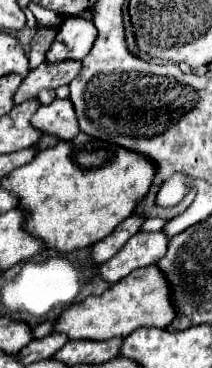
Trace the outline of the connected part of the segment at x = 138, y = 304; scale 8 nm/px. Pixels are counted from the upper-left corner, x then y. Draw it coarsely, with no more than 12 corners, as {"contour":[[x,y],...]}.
{"contour":[[150,264],[58,316],[68,340],[126,338],[172,322]]}

